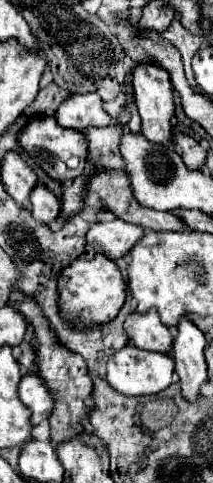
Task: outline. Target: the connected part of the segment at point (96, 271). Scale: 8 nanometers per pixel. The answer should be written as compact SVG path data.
M96 254L91 260L76 259L60 273L58 293L62 317L66 317L70 325L78 325L78 329L90 329L94 325L106 325L114 321L126 299L126 283L112 259Z

